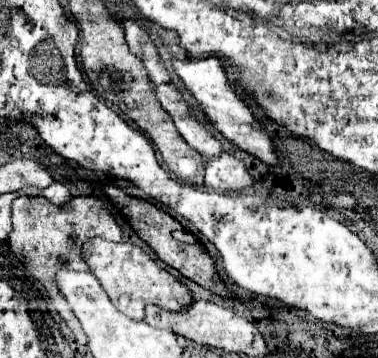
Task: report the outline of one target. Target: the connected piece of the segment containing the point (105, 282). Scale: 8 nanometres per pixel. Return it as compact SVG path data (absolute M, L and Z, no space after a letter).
M96 237L82 247L82 255L90 265L90 271L96 275L96 279L108 293L110 301L118 307L118 311L122 311L134 321L144 321L146 305L158 305L166 311L180 313L186 311L192 303L190 289L132 243L112 243Z

